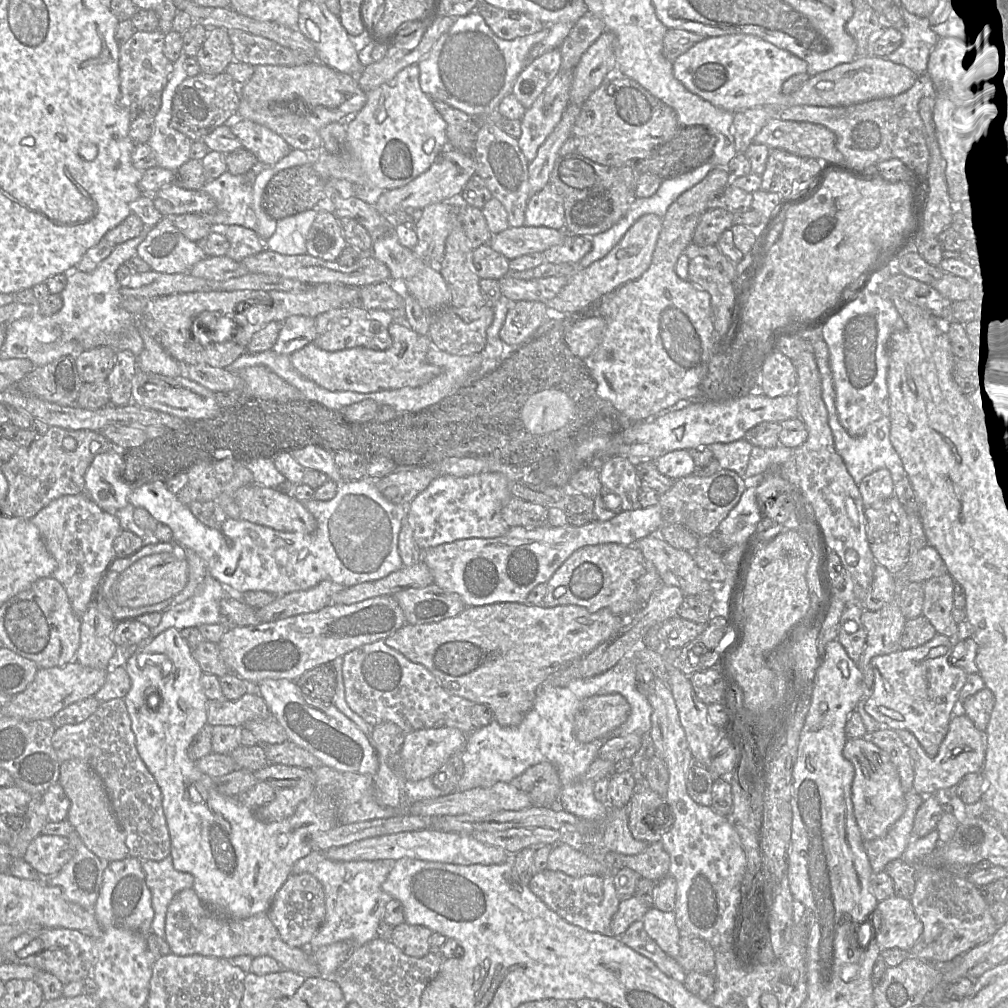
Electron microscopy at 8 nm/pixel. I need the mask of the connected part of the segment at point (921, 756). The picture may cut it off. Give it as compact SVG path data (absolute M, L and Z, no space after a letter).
M957 712L951 718L948 732L934 757L925 753L910 731L897 730L896 732L909 750L914 768L913 790L920 796L942 794L942 792L957 786L965 775L980 772L983 768L986 749L985 732L979 731L973 722L961 712Z

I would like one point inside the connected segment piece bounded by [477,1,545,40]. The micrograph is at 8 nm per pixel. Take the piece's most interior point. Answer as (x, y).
(507, 24)

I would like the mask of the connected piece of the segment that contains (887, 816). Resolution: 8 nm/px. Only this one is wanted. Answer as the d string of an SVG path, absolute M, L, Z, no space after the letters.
M848 739L843 756L854 766L852 804L856 823L864 841L883 837L891 826L903 815L906 806L897 768L889 755L869 739Z

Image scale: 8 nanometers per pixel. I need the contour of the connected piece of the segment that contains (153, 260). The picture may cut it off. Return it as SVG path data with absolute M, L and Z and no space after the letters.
M164 216L138 245L137 256L148 263L151 270L167 274L189 273L196 263L207 257L196 242L187 239Z

